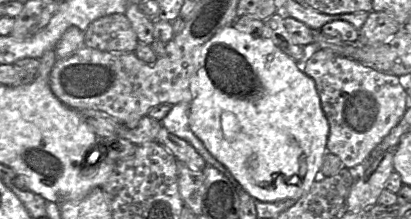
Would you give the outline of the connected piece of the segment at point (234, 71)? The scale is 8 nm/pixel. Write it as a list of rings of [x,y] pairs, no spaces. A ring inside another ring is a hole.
[[[234,24],[222,28],[202,47],[191,93],[190,129],[256,201],[299,200],[320,176],[333,176],[344,167],[337,155],[327,152],[329,124],[314,80],[268,38],[254,37]]]

